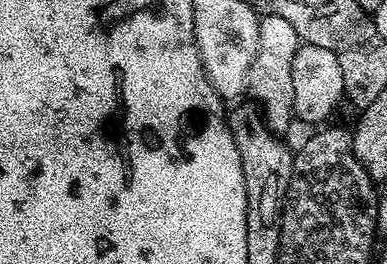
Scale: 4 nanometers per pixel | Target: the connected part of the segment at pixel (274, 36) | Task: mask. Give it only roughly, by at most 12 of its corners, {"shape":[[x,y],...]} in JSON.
{"shape":[[260,16],[247,95],[268,127],[294,124],[294,54],[301,40],[277,16]]}

